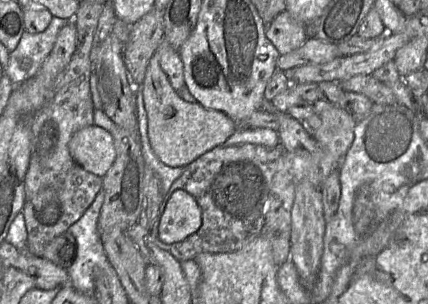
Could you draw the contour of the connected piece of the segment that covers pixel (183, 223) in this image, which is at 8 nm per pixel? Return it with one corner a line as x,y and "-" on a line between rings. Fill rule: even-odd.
177,189
170,195
160,216
159,238
167,244
181,242
196,233
201,224
201,209
194,197

